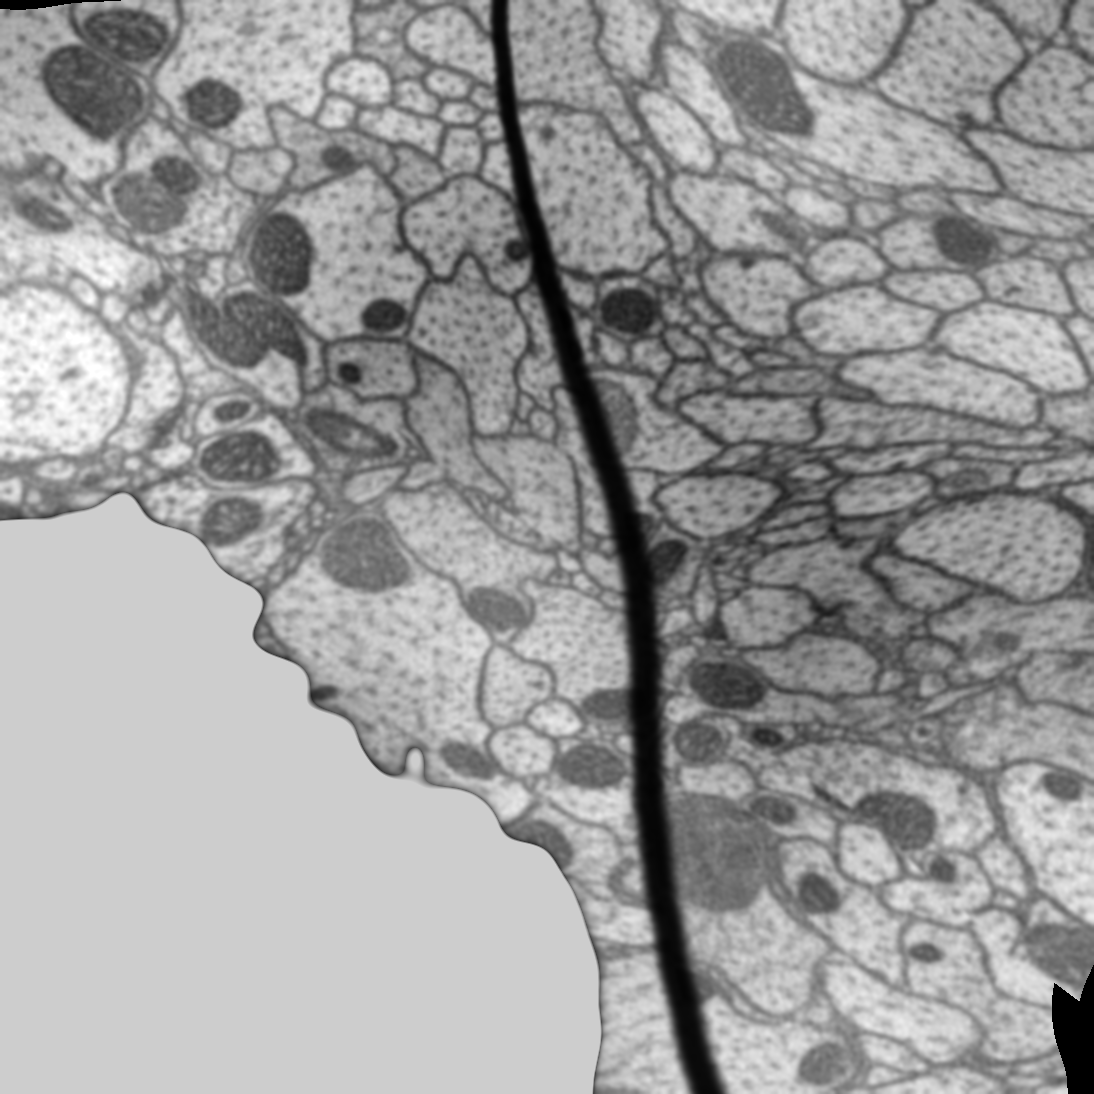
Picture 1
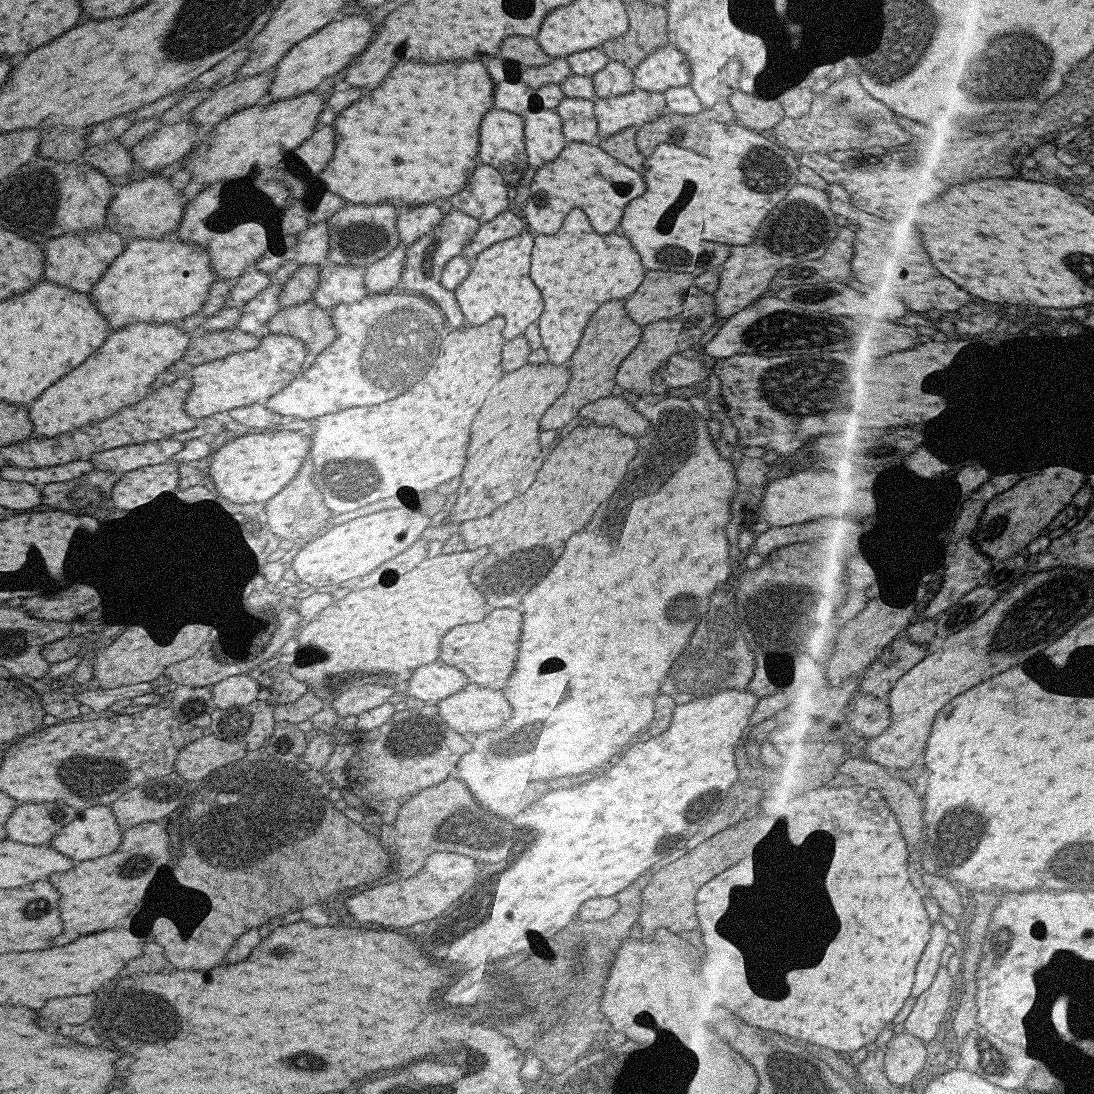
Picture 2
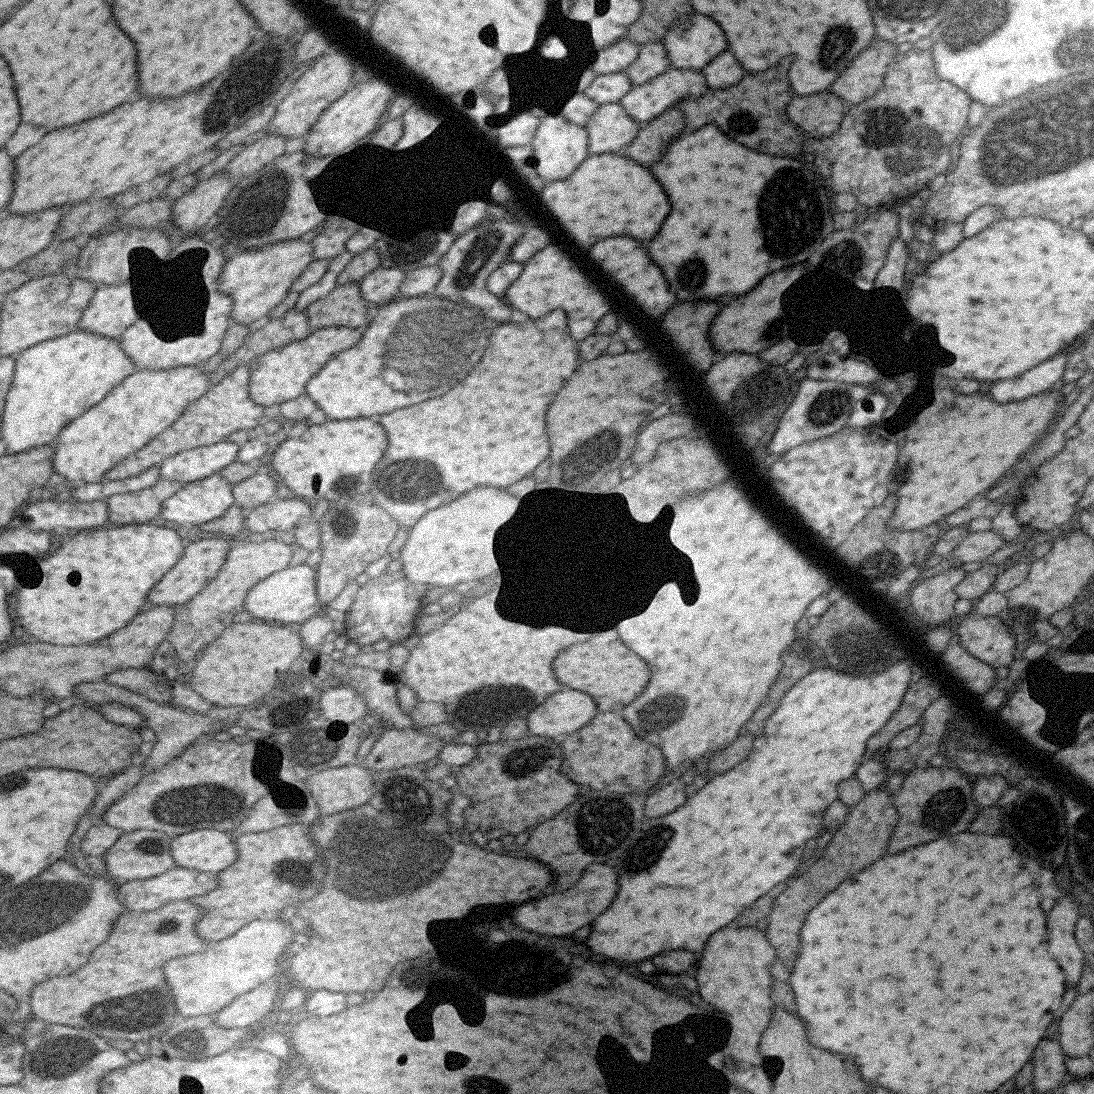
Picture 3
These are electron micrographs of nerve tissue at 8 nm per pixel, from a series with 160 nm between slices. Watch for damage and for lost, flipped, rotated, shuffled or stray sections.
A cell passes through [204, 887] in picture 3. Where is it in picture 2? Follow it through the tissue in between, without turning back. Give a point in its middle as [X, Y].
[2, 864]

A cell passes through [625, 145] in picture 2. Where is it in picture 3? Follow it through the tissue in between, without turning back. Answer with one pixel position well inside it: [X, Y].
[646, 147]

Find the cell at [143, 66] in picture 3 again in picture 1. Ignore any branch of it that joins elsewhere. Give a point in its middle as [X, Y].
[839, 22]

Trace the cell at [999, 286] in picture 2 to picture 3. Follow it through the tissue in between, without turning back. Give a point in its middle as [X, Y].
[1011, 297]

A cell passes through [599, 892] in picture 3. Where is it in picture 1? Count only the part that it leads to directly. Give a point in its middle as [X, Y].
[613, 921]

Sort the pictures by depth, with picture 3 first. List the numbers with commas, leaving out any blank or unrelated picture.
3, 1, 2

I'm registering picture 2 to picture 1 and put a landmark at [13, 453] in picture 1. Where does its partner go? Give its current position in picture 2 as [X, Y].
[1047, 292]

